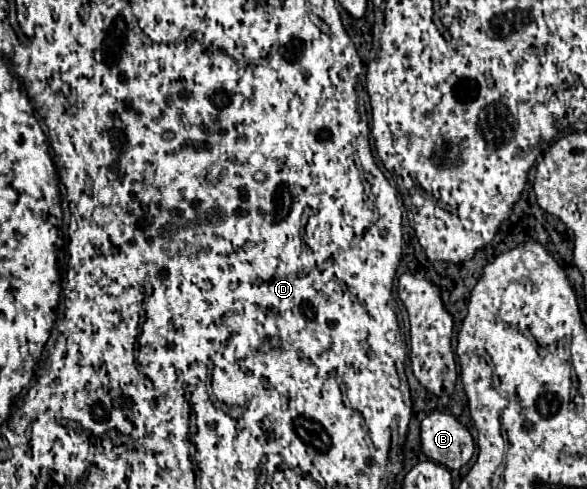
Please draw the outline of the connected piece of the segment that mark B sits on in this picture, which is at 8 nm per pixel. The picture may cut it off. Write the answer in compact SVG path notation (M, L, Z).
M433 412L421 422L421 446L427 458L459 470L473 456L473 436L453 416Z

